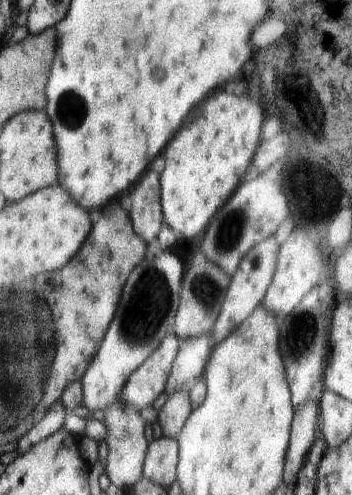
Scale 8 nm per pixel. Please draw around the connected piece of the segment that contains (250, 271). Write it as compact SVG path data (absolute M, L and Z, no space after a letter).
M272 236L265 242L253 247L253 250L245 255L245 258L241 261L239 270L232 277L232 285L227 293L220 319L217 321L217 327L214 330L214 346L228 339L233 334L233 331L241 325L241 321L245 321L249 315L252 315L257 308L264 304L269 289L276 279L280 259L280 247L277 237Z

